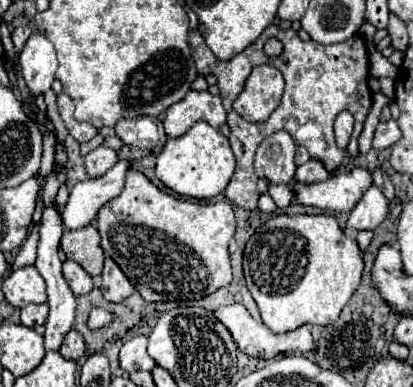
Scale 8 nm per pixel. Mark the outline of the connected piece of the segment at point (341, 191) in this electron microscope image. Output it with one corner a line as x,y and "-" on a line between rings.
350,169
348,173
332,175
328,181
300,183
292,179
290,187
294,199
302,205
314,205
330,211
350,211
362,197
362,193
372,185
372,177
366,169

